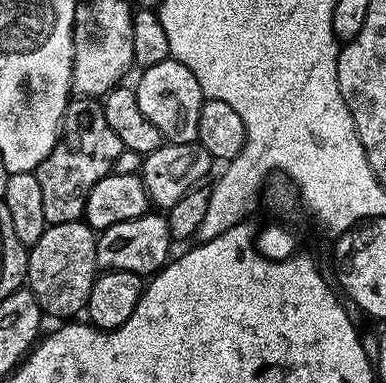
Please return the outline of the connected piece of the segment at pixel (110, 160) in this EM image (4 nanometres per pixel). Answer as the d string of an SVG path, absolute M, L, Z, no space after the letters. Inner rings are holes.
M76 96L69 99L68 110L64 117L64 123L60 129L60 137L56 139L54 150L46 154L46 158L36 168L38 187L42 190L42 211L46 213L46 222L50 224L61 224L83 217L86 198L90 190L94 190L94 182L106 178L113 171L118 154L126 151L124 144L110 130L110 122L106 122L103 103L91 96Z

